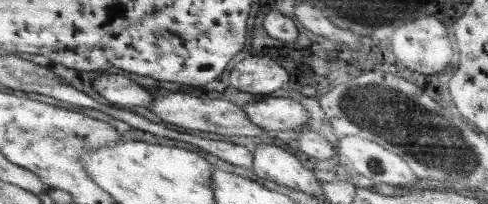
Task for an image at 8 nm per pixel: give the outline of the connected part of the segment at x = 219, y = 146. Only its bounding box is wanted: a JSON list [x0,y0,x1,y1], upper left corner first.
[166,127,254,169]

